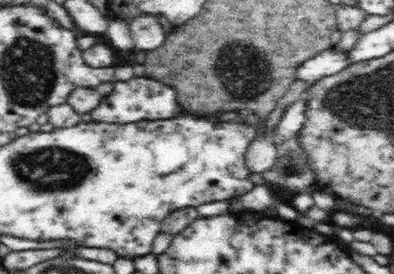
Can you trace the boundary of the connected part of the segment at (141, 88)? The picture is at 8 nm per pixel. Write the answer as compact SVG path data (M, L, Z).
M145 76L135 77L127 82L114 84L114 89L109 96L104 97L99 108L90 114L95 122L117 122L127 124L127 122L139 122L147 119L173 118L179 114L177 93L173 87L162 82L149 79Z

